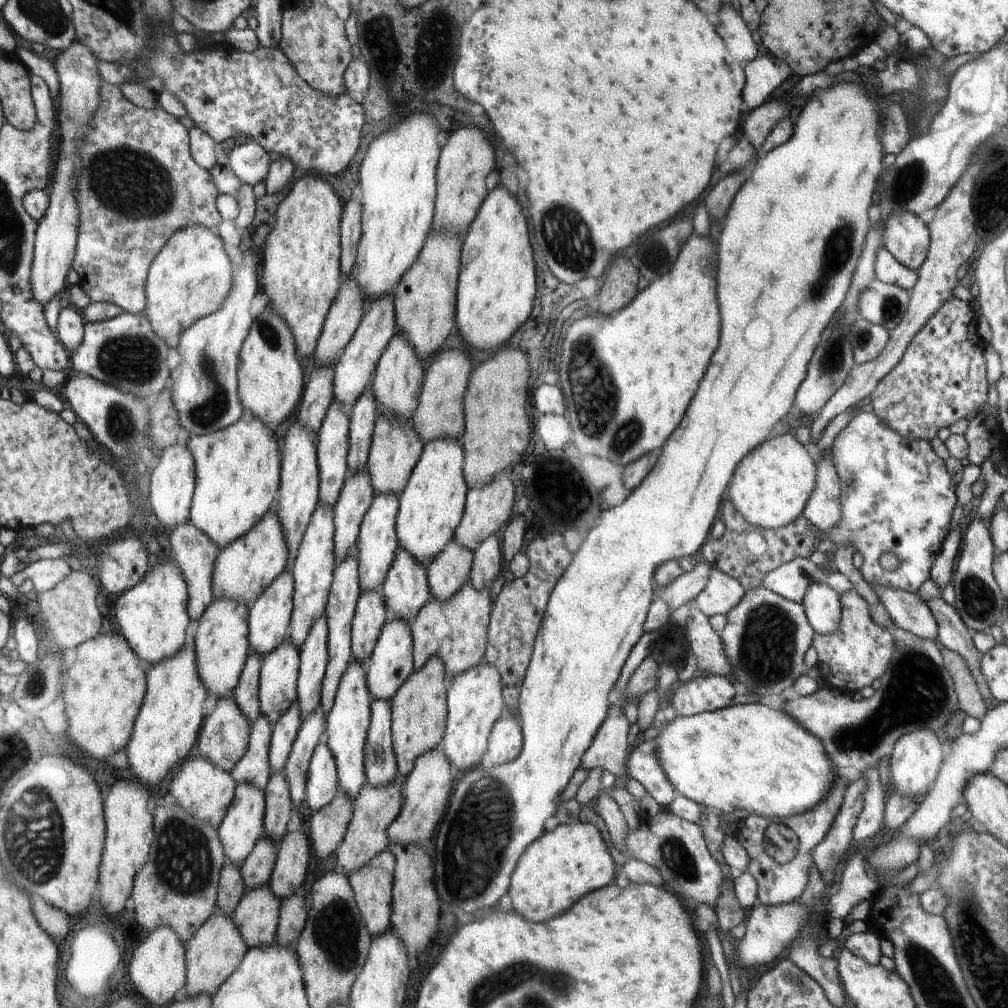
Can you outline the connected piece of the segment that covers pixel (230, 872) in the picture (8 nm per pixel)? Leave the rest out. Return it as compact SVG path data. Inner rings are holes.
M226 859L226 866L219 878L217 908L228 917L232 916L245 891L246 886L239 867L233 865L230 859Z

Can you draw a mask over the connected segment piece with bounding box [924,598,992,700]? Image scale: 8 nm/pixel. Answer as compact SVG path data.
M942 598L936 600L925 600L926 606L930 608L938 624L938 641L948 650L960 654L970 670L970 674L976 680L978 692L985 699L992 697L990 688L986 684L982 670L980 670L980 662L982 662L982 654L974 646L971 634L972 632L964 626L954 608L948 605Z

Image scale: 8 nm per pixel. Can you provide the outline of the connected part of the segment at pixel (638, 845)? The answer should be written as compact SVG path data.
M663 808L660 814L647 822L640 820L638 828L628 828L625 848L629 858L641 860L658 869L667 888L672 888L686 900L694 900L716 910L716 900L724 884L724 870L710 854L703 840L702 830L694 822L676 817L667 808Z

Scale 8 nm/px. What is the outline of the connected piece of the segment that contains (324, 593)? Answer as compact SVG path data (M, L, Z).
M316 506L315 514L312 514L311 522L308 522L304 532L303 542L298 546L296 560L292 576L295 579L295 608L292 614L288 637L299 650L307 641L308 634L315 621L325 614L327 602L330 600L331 586L334 584L334 572L336 565L335 554L335 515L334 507Z

